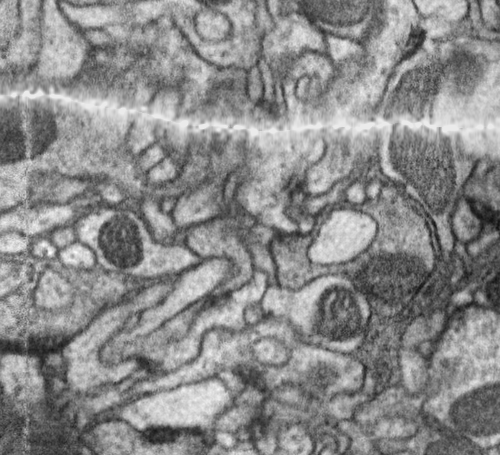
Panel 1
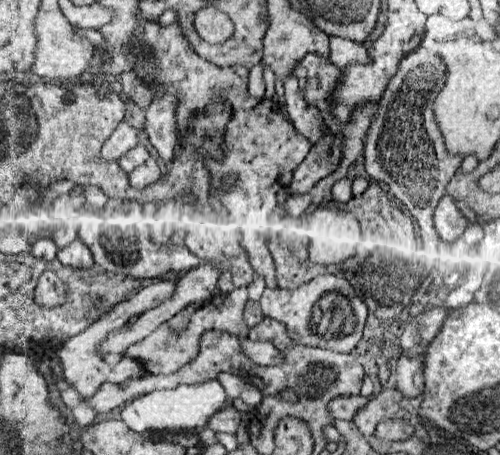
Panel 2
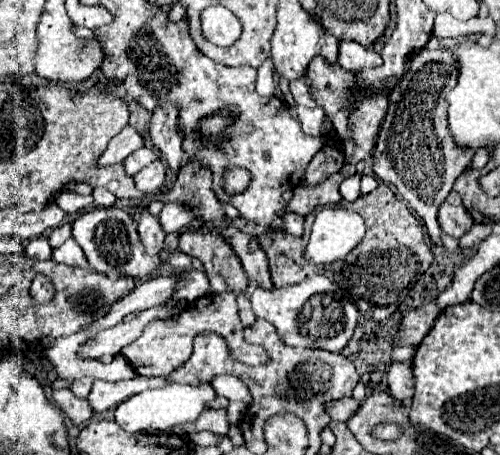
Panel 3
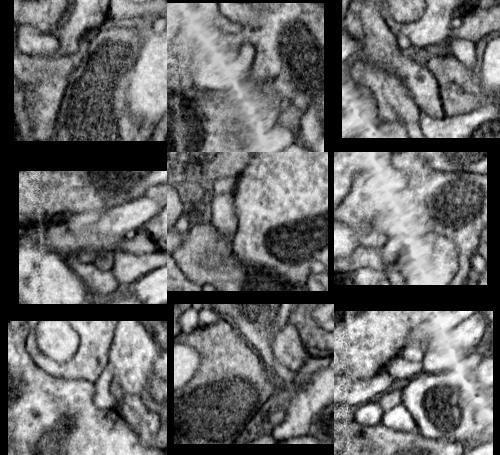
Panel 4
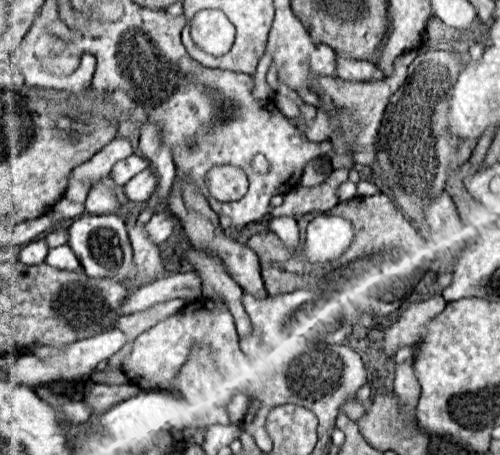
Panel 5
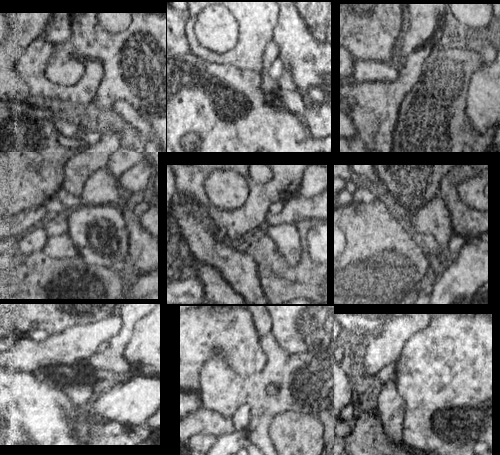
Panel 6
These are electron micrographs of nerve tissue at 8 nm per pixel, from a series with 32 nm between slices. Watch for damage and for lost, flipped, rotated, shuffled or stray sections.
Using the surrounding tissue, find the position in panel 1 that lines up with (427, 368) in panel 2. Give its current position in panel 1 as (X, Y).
(428, 368)

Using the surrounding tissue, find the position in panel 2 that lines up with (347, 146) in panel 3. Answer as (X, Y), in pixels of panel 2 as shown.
(340, 146)

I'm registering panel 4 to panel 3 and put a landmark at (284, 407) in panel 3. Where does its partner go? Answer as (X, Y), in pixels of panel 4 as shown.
(432, 230)

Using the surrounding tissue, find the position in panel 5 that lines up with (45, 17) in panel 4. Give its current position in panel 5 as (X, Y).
(362, 41)

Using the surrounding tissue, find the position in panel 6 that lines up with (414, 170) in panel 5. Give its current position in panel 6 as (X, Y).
(409, 178)

